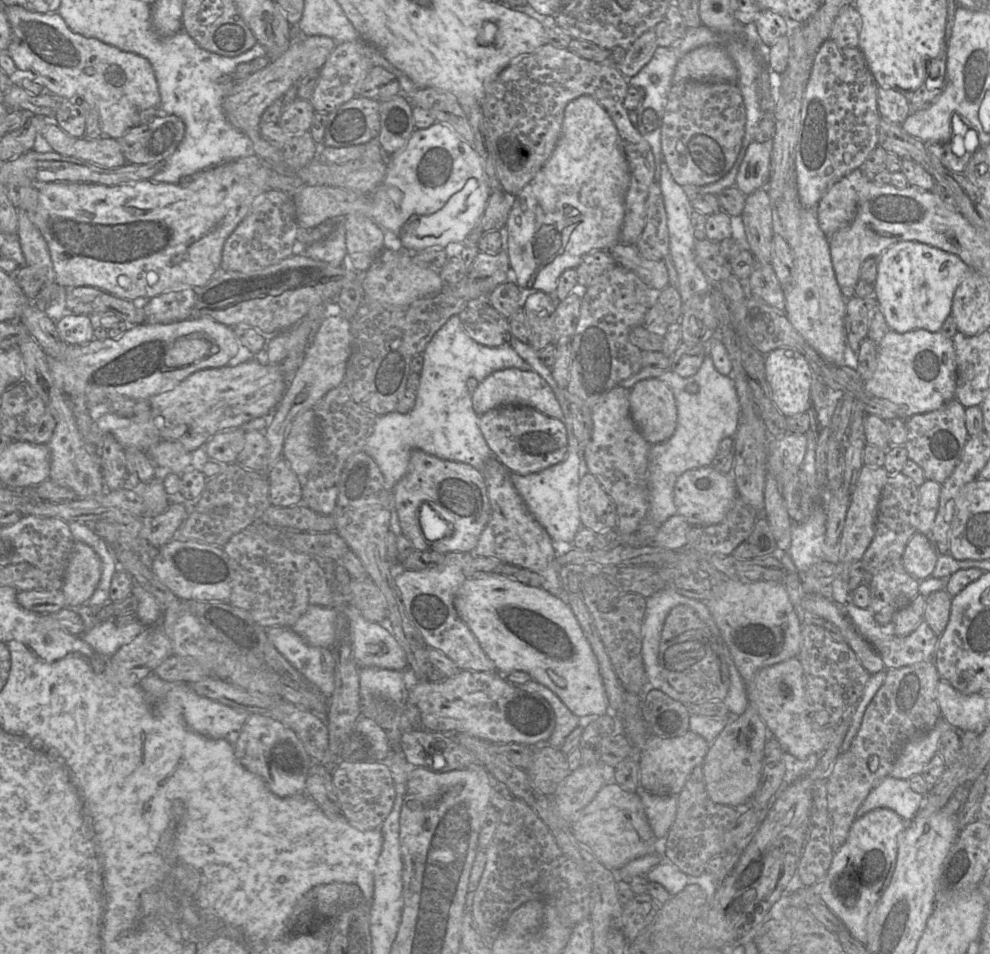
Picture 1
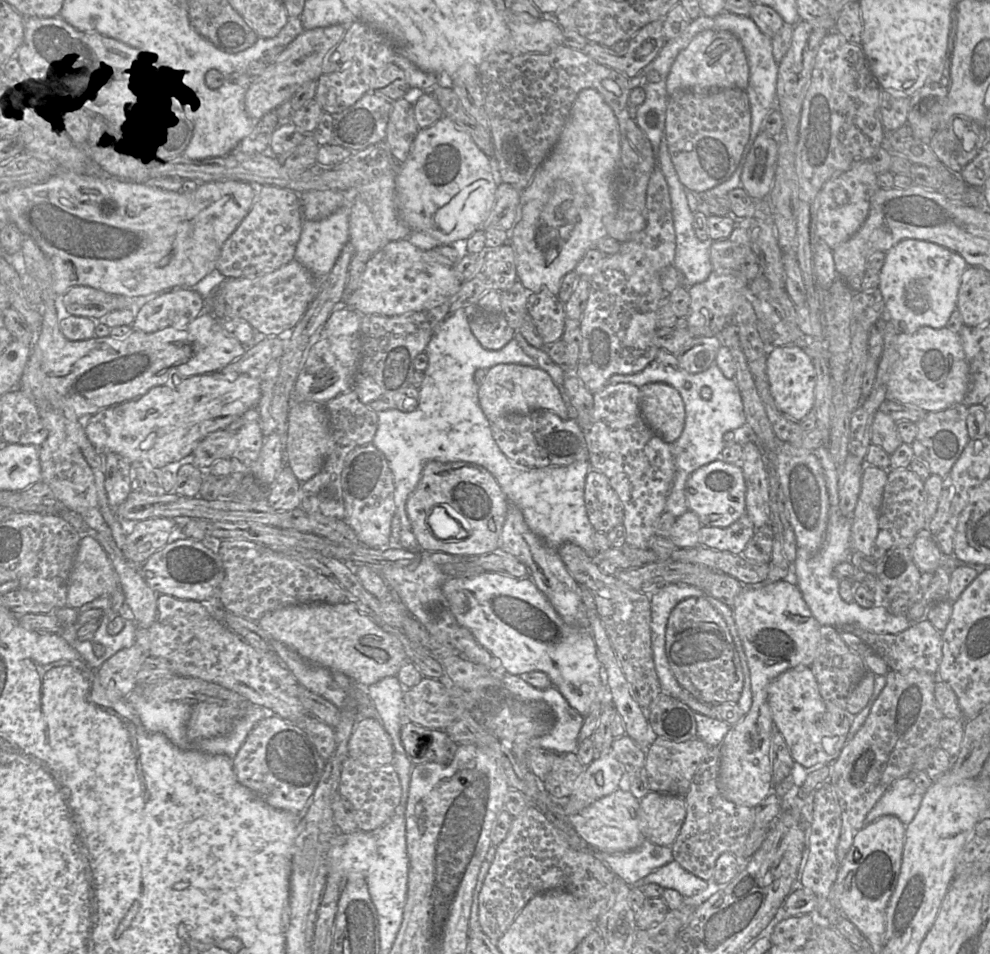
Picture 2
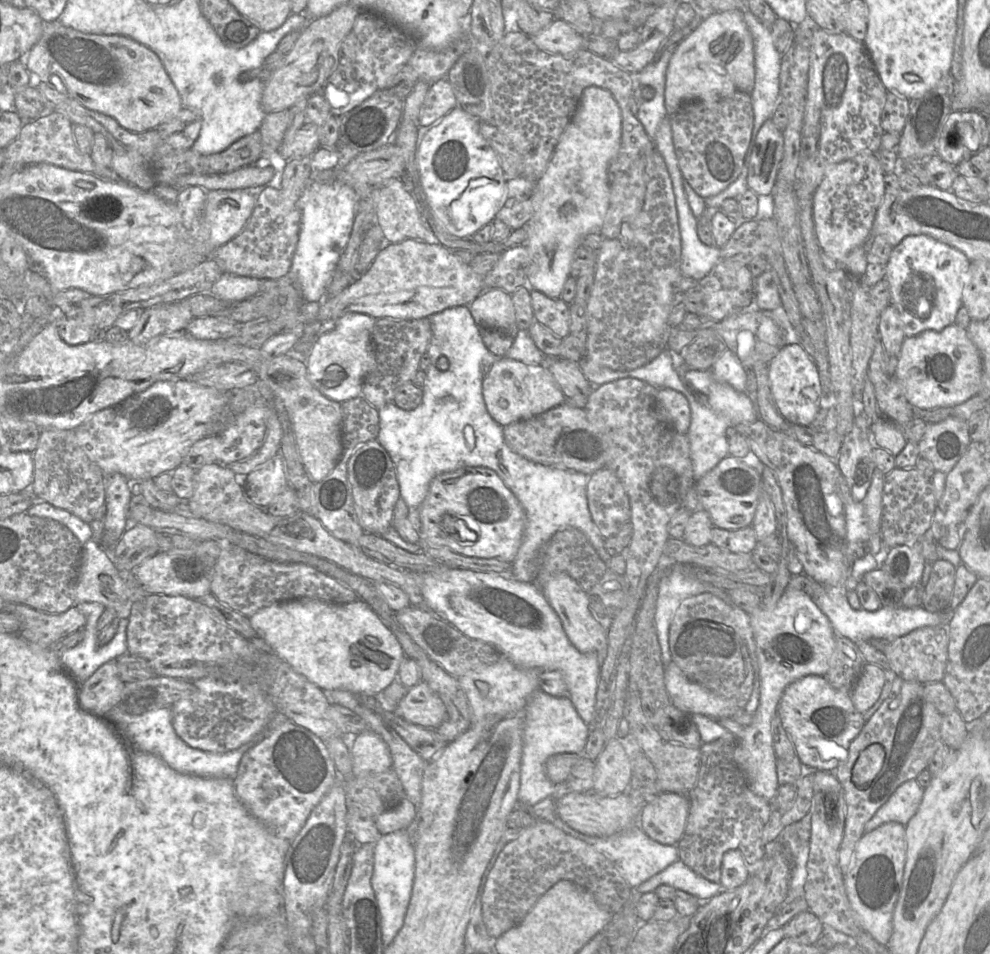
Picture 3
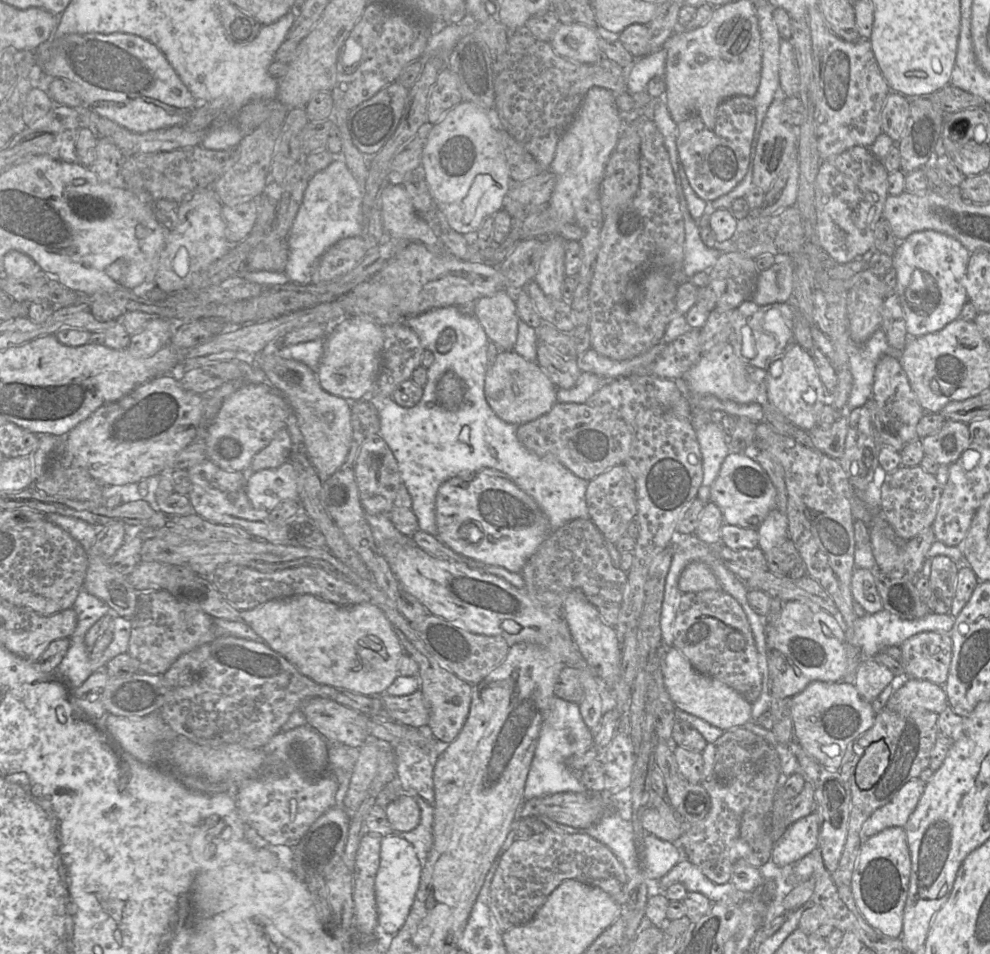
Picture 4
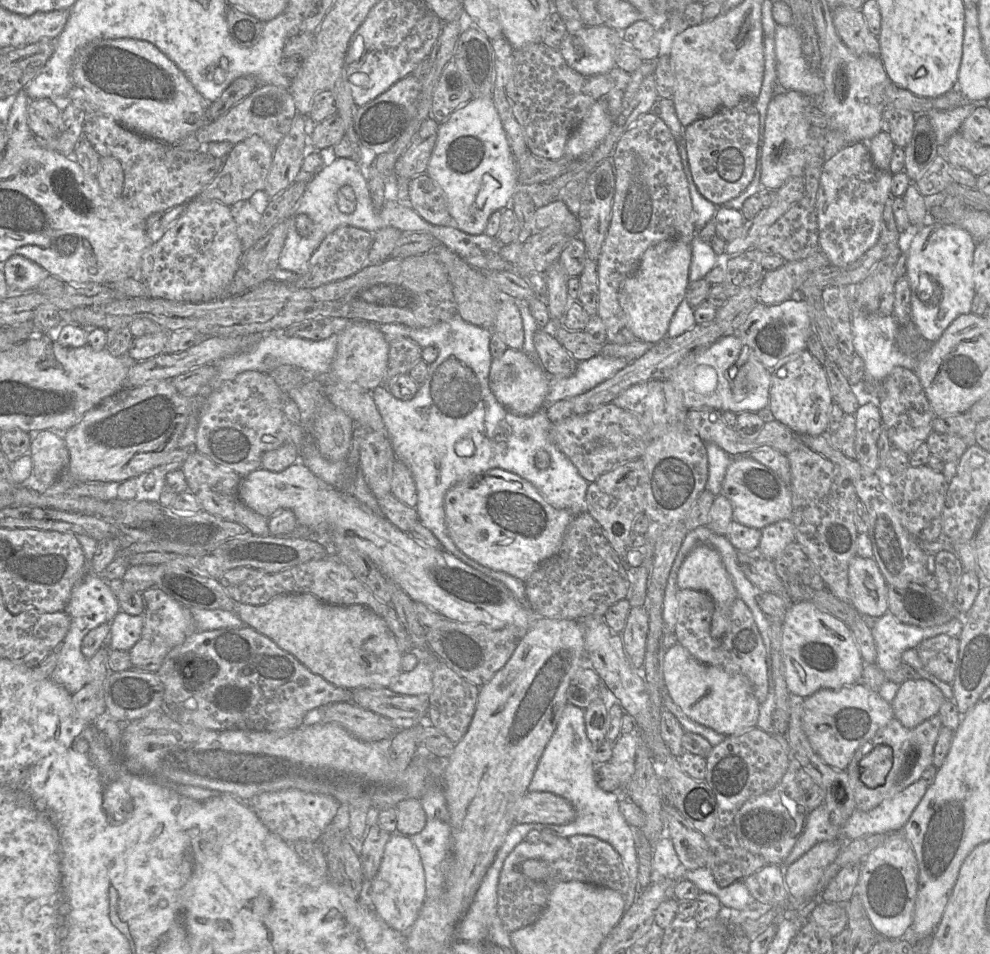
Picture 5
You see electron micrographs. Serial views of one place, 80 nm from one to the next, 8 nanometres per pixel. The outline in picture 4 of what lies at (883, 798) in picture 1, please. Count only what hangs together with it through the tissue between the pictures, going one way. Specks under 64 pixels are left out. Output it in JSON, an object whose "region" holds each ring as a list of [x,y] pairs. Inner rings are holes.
{"region":[[[919,778],[903,785],[887,804],[875,810],[864,822],[860,830],[861,842],[886,828],[904,827],[917,806],[925,785]]]}

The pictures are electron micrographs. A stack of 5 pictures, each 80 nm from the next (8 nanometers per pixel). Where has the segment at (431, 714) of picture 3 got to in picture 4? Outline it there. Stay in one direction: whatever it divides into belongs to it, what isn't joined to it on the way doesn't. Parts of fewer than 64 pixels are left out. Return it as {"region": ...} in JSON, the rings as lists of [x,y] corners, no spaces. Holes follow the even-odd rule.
{"region":[[[421,690],[405,696],[380,695],[389,716],[398,723],[422,727],[428,726],[429,709]]]}

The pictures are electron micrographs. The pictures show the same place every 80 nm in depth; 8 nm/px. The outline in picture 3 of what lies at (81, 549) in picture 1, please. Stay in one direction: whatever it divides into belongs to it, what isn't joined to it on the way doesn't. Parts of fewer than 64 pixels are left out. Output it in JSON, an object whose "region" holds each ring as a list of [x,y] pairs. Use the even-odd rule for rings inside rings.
{"region":[[[92,538],[82,545],[78,581],[75,589],[75,605],[82,602],[99,602],[116,611],[118,618],[129,618],[132,600],[128,589],[107,552]]]}

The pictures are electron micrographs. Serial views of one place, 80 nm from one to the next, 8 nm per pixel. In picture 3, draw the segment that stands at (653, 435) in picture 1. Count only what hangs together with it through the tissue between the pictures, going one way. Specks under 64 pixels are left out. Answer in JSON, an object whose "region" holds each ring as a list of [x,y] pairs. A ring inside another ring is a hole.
{"region":[[[659,388],[656,394],[656,410],[663,423],[680,434],[686,434],[691,421],[687,399],[670,388]]]}

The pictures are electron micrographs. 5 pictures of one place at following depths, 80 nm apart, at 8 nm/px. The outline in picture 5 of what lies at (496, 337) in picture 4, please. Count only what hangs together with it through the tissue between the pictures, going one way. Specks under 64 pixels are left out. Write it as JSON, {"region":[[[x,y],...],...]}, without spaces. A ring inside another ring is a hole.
{"region":[[[506,296],[500,301],[491,331],[499,334],[508,348],[522,350],[524,330],[514,298]]]}

